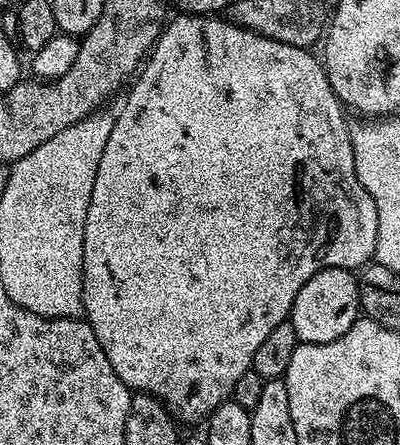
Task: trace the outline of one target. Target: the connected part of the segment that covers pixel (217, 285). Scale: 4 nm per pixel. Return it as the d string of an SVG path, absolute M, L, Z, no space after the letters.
M178 16L178 19L176 19L176 20L175 20L175 22L174 22L174 23L172 23L172 24L171 24L171 26L170 26L170 23L169 23L169 25L167 25L167 26L166 26L166 27L165 27L165 29L163 29L163 31L162 31L162 34L161 34L161 36L160 36L160 37L159 37L159 38L158 38L158 43L156 43L156 44L155 44L155 45L154 45L154 48L153 48L153 51L152 51L152 53L151 53L151 54L150 54L150 55L149 55L149 58L148 58L148 61L147 61L147 62L146 62L146 63L145 63L145 65L143 65L143 66L142 66L142 67L141 67L141 70L140 70L140 73L139 73L139 74L138 74L138 75L137 75L137 78L138 78L138 77L139 77L139 78L138 78L138 83L136 83L136 84L135 84L135 86L134 86L134 87L132 87L132 88L131 88L131 90L130 90L130 95L128 95L128 96L127 96L127 98L126 98L126 103L124 103L124 104L123 104L123 106L122 106L122 111L120 111L120 112L119 112L119 111L117 111L117 114L116 114L116 117L115 117L115 120L114 120L114 127L113 127L113 128L112 128L112 136L108 136L108 144L104 144L104 156L100 156L100 164L99 164L99 165L98 165L98 167L97 167L97 168L96 168L96 180L95 180L95 181L94 181L94 183L93 183L93 184L92 184L92 196L91 196L91 197L90 197L90 203L89 203L89 204L88 204L88 212L87 212L87 213L86 213L86 223L85 223L85 224L84 224L84 236L83 236L83 237L82 237L82 309L83 309L83 311L84 311L84 318L85 318L85 321L87 321L87 322L89 322L89 323L90 323L90 327L91 327L91 328L92 328L92 329L93 329L93 330L94 330L94 335L95 335L95 336L96 336L96 340L97 340L97 341L98 341L98 343L99 343L99 344L100 344L100 348L101 348L101 349L102 349L102 351L103 351L103 352L104 352L104 356L105 356L105 357L106 357L106 359L107 359L107 360L108 360L108 364L109 364L109 365L110 365L110 366L111 366L111 368L113 368L113 370L114 370L114 375L116 375L116 377L118 377L118 379L120 379L120 381L121 381L121 382L123 382L123 383L124 383L124 385L126 385L126 387L127 387L127 388L129 388L129 389L130 389L130 390L131 390L131 391L134 391L134 392L141 392L141 393L142 393L142 394L144 394L144 395L149 395L149 396L153 396L153 397L154 397L154 398L155 398L155 399L157 399L157 401L158 401L158 402L159 402L159 403L161 403L161 405L162 405L162 406L163 406L163 407L165 407L165 409L166 409L166 410L167 410L167 411L168 411L168 413L169 413L169 415L170 415L170 417L171 417L171 419L174 419L174 420L177 420L177 421L178 421L178 422L179 422L179 423L181 423L181 422L180 422L180 421L182 421L182 422L198 422L198 421L200 421L200 422L199 422L199 423L201 423L201 422L202 422L202 421L203 421L203 420L206 420L206 419L209 419L209 417L210 417L210 414L211 414L211 412L213 412L213 411L214 411L214 410L215 410L215 409L216 409L216 408L217 408L217 407L218 407L218 406L219 406L219 404L221 404L221 402L224 402L224 401L227 401L227 399L229 399L229 398L230 398L230 397L231 397L231 395L233 395L233 393L234 393L234 385L235 385L235 384L236 384L236 380L240 380L240 376L244 376L244 375L245 375L245 374L249 374L249 373L251 373L251 370L252 370L252 367L253 367L253 365L254 365L254 360L253 360L253 356L254 356L254 355L255 355L255 354L256 354L256 348L259 348L259 346L260 346L260 344L261 344L261 343L263 343L263 341L264 341L264 340L265 340L265 339L267 339L267 337L268 337L268 334L269 334L269 333L270 333L270 332L272 332L272 330L273 330L273 329L274 329L274 328L276 328L276 326L277 326L277 325L280 325L280 323L281 323L281 322L284 322L284 321L287 321L287 319L289 319L289 316L290 316L290 309L291 309L291 308L292 308L292 304L293 304L293 303L294 303L294 301L295 301L295 300L296 300L296 296L297 296L297 295L298 295L298 293L299 293L299 292L300 292L300 288L304 288L304 284L308 284L308 280L312 280L312 276L313 276L313 275L314 275L314 274L315 274L315 273L316 273L316 272L317 272L317 271L318 271L318 269L320 269L320 264L329 264L329 265L331 265L331 266L335 266L335 267L336 267L336 268L344 268L344 269L345 269L345 270L352 270L352 271L357 271L357 270L358 270L358 269L359 269L359 268L361 268L361 267L363 267L363 266L365 266L365 265L367 265L367 263L369 263L369 262L370 262L370 261L371 261L371 259L373 259L373 258L374 258L374 241L375 241L375 240L376 240L376 236L377 236L377 235L378 235L378 217L377 217L377 216L376 216L376 204L375 204L375 203L374 203L374 201L373 201L373 200L372 200L372 196L368 196L368 192L367 192L367 191L366 191L366 189L364 189L364 188L363 188L363 186L362 186L362 185L361 185L361 184L360 184L360 180L359 180L359 179L358 179L358 177L357 177L357 176L356 176L356 164L355 164L355 163L354 163L354 157L353 157L353 156L352 156L352 144L351 144L351 143L350 143L350 126L349 126L349 125L348 125L348 121L347 121L347 122L346 122L346 118L345 118L345 116L344 116L344 115L342 115L342 113L344 113L344 107L343 107L343 105L342 105L342 103L341 103L341 102L339 102L339 100L338 100L338 97L336 97L336 95L334 95L334 93L333 93L333 92L332 92L332 88L331 88L331 87L330 87L330 85L329 85L329 84L328 84L328 76L327 76L327 75L326 75L326 67L325 67L325 65L323 65L323 63L322 63L322 62L321 62L321 61L319 61L319 59L318 59L318 62L317 62L317 60L316 60L316 59L314 59L314 58L313 58L313 56L312 56L312 55L310 55L310 53L311 53L311 51L310 51L310 50L309 50L309 49L306 49L306 48L303 48L303 47L301 47L301 46L293 46L293 45L292 45L292 44L280 44L280 43L279 43L279 42L277 42L277 41L276 41L276 40L272 40L272 39L271 39L271 38L265 38L265 37L264 37L264 36L260 36L260 35L259 35L259 34L253 34L253 33L251 33L251 31L250 31L250 30L245 30L245 29L243 29L243 28L242 28L242 27L238 27L238 26L235 26L235 25L234 25L234 24L233 24L233 23L232 23L232 22L231 22L231 21L228 21L228 20L226 20L226 22L217 22L217 21L218 21L218 20L219 20L219 19L218 19L218 18L217 18L217 17L214 17L214 16Z

